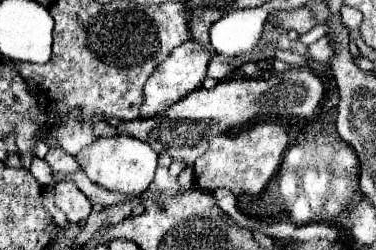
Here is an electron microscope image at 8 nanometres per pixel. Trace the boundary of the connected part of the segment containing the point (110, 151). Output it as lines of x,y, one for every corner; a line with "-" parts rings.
119,134
113,138
97,138
91,146
83,148
75,158
85,170
85,174
91,178
91,182
127,196
143,194
153,182
157,168
157,152
147,142
141,142
129,134

